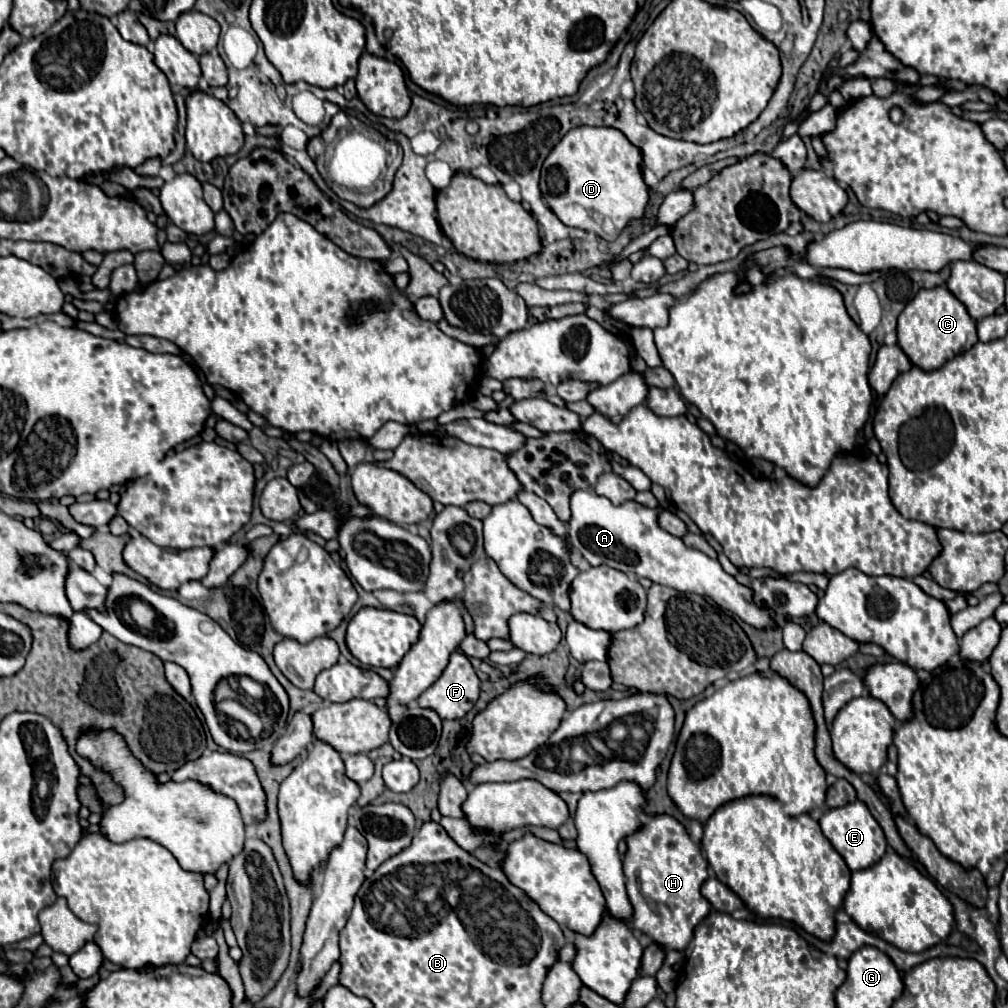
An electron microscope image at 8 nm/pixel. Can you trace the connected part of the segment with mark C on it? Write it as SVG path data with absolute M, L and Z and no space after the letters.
M947 287L923 289L915 295L913 301L907 303L899 315L897 343L913 365L923 371L933 371L955 355L971 349L979 341L975 327L977 325L969 317L965 305Z

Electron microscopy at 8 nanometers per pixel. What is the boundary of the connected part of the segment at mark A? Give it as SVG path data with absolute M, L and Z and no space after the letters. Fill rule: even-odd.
M575 491L571 495L569 541L595 567L605 563L623 573L647 577L653 583L677 591L711 597L719 607L729 609L755 629L767 629L769 623L779 625L775 611L767 611L763 603L757 605L749 587L737 583L733 575L725 573L717 559L687 547L679 537L663 531L657 523L657 515L659 509L647 509L635 501L615 507L609 499L595 495L595 491Z

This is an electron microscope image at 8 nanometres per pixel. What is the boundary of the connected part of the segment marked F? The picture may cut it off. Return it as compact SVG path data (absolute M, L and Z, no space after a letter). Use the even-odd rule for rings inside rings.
M453 653L441 677L417 699L421 707L431 707L441 719L461 719L479 699L479 677L467 655Z

